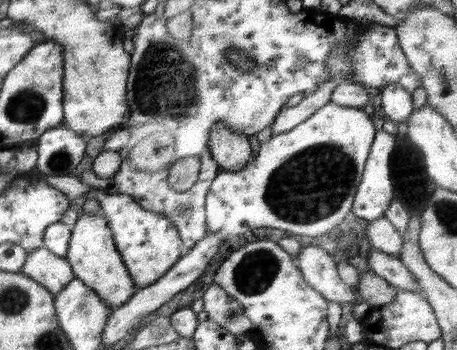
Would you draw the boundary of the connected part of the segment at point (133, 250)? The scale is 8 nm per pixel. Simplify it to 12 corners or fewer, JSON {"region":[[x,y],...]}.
{"region":[[90,190],[140,289],[179,262],[182,236],[133,196]]}

